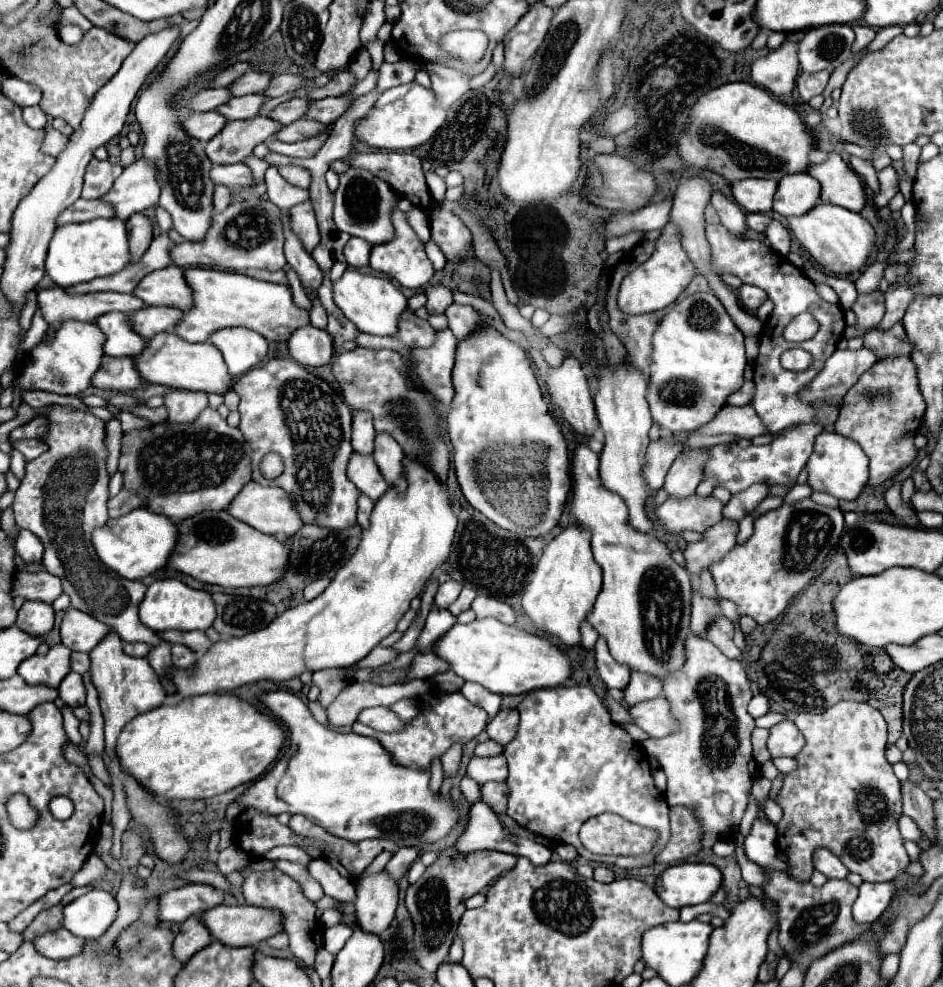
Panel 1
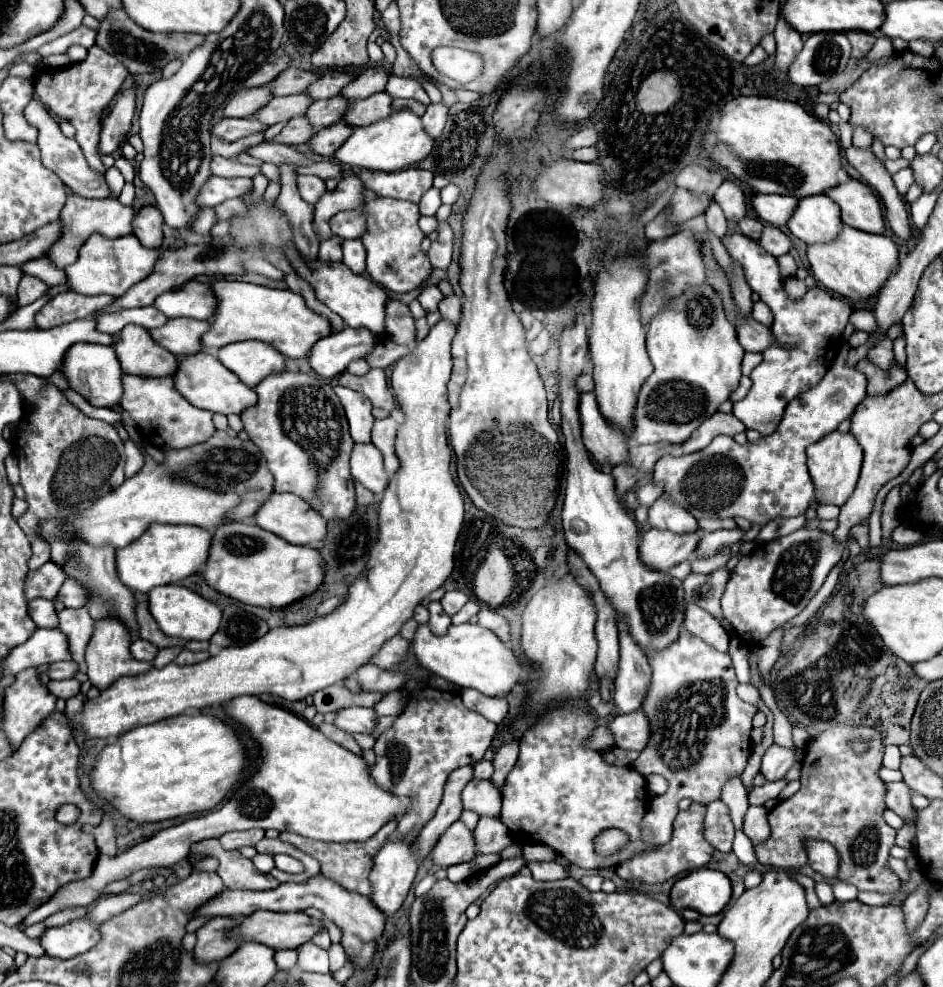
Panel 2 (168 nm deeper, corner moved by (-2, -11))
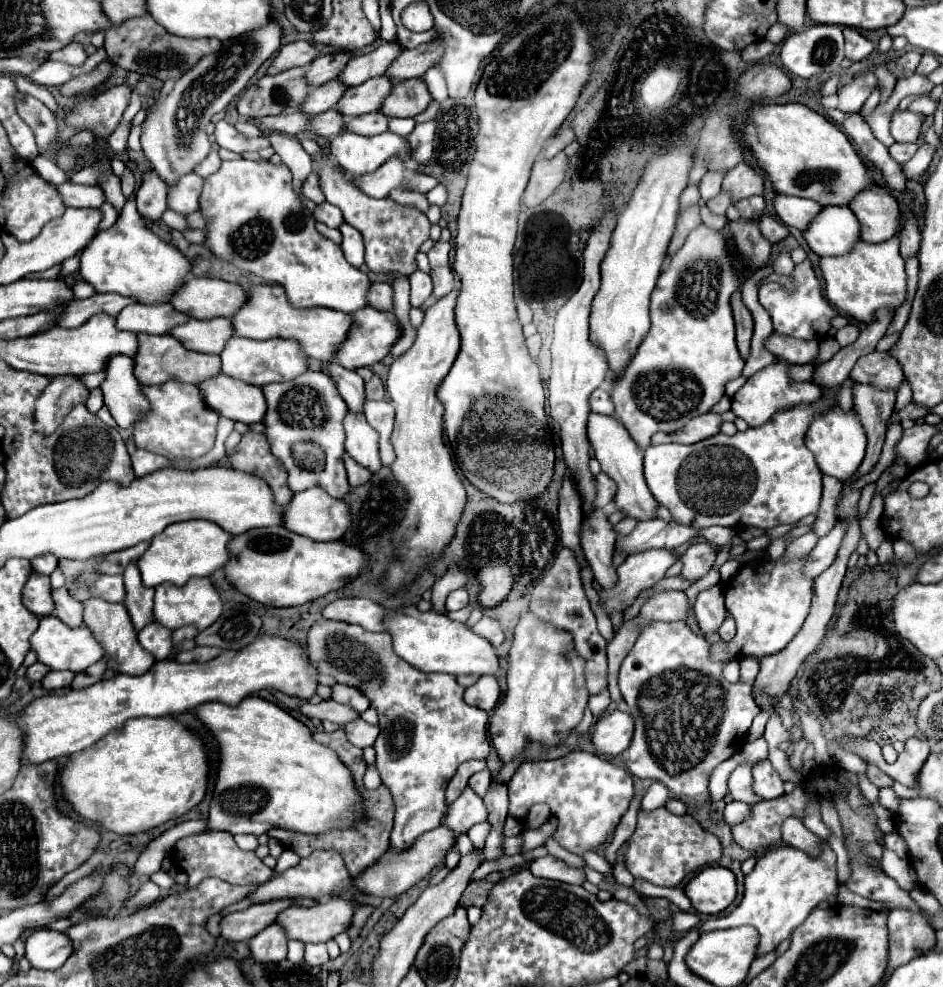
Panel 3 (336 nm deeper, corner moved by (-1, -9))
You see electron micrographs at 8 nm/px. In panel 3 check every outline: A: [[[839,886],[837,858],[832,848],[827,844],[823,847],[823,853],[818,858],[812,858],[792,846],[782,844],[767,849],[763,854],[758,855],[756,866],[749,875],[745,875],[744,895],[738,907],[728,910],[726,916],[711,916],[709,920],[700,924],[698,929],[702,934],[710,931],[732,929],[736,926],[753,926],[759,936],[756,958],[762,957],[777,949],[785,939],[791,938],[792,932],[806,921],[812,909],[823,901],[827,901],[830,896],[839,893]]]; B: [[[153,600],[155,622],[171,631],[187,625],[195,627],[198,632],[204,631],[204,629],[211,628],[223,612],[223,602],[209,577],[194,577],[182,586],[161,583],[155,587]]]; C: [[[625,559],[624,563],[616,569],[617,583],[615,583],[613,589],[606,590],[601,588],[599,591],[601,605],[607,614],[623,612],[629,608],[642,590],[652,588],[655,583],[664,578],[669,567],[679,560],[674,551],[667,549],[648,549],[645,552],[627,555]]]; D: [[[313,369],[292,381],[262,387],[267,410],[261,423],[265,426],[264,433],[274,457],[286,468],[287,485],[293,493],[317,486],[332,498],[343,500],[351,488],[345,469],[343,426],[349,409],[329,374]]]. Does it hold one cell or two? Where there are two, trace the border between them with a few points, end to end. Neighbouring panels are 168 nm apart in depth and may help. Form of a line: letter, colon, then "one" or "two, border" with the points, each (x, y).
A: one
B: one
C: one
D: one

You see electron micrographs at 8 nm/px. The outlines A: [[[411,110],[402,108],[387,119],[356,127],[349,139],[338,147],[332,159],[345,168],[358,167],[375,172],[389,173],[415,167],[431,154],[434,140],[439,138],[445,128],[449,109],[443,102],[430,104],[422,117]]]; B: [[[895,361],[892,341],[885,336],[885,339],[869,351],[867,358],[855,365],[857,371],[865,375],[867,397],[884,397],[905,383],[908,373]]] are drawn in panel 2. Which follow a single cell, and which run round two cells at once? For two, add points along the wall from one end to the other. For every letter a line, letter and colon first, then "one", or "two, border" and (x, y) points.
A: two, border (421, 117), (422, 128), (434, 139)
B: two, border (868, 357), (874, 365), (882, 370), (886, 370), (894, 361)

